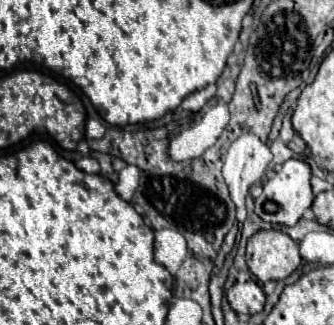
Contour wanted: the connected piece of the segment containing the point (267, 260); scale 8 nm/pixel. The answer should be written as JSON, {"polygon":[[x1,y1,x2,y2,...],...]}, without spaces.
{"polygon":[[270,229,258,231,248,239,246,263,256,279,266,283,286,279,300,267,302,259,298,253,298,243,290,239,290,235]]}

